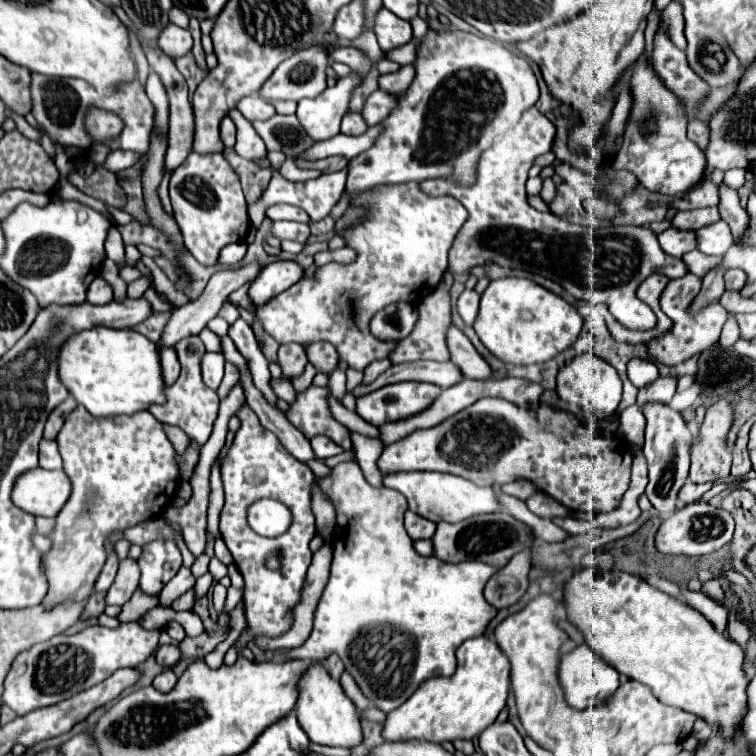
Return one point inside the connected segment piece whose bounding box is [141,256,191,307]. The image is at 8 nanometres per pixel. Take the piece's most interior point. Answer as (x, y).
(161, 282)

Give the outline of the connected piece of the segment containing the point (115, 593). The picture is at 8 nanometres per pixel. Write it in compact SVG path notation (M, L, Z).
M124 558L120 562L116 580L112 582L112 586L106 592L106 604L124 606L130 600L130 596L134 594L134 590L138 588L138 578L140 578L138 562L132 558Z

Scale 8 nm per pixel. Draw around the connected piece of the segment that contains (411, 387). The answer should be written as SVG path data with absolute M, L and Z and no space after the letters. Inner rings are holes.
M396 382L360 396L358 414L374 426L398 422L424 412L440 392L440 386L428 382Z

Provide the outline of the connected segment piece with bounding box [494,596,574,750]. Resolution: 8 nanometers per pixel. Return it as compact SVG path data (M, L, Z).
M552 596L534 598L524 610L508 616L498 624L494 636L498 646L510 660L510 684L516 696L516 708L526 734L542 748L552 750L560 738L560 724L572 724L574 710L568 708L562 686L558 682L560 646L568 640L568 634L556 626L554 610L560 608Z

